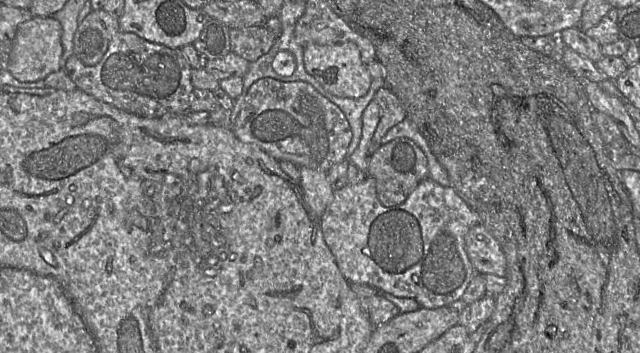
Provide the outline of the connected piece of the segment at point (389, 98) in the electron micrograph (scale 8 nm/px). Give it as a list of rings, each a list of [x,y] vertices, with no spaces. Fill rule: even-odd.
[[[388,87],[380,88],[374,99],[380,106],[381,118],[369,146],[370,158],[382,145],[381,141],[385,134],[407,117],[400,100]]]

